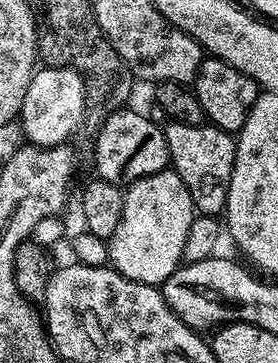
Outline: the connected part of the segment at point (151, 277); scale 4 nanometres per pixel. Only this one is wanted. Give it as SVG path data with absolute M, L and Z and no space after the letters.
M164 169L153 173L149 177L141 177L137 182L130 184L123 192L123 213L121 225L111 235L105 247L105 255L110 266L117 273L129 277L129 281L162 285L174 271L184 262L183 250L186 237L197 212L193 205L193 197L181 181L181 177L173 169Z

